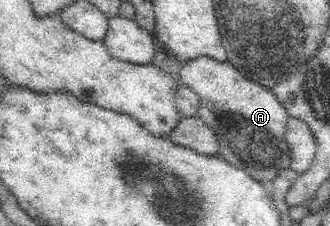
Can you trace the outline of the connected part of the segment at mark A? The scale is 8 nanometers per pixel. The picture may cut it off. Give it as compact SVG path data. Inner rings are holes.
M208 56L183 62L180 75L180 83L198 95L197 115L214 130L220 149L217 155L265 186L271 186L282 169L291 168L293 149L286 137L286 126L290 115L279 97L266 86L266 82L248 79L230 62L219 62Z

